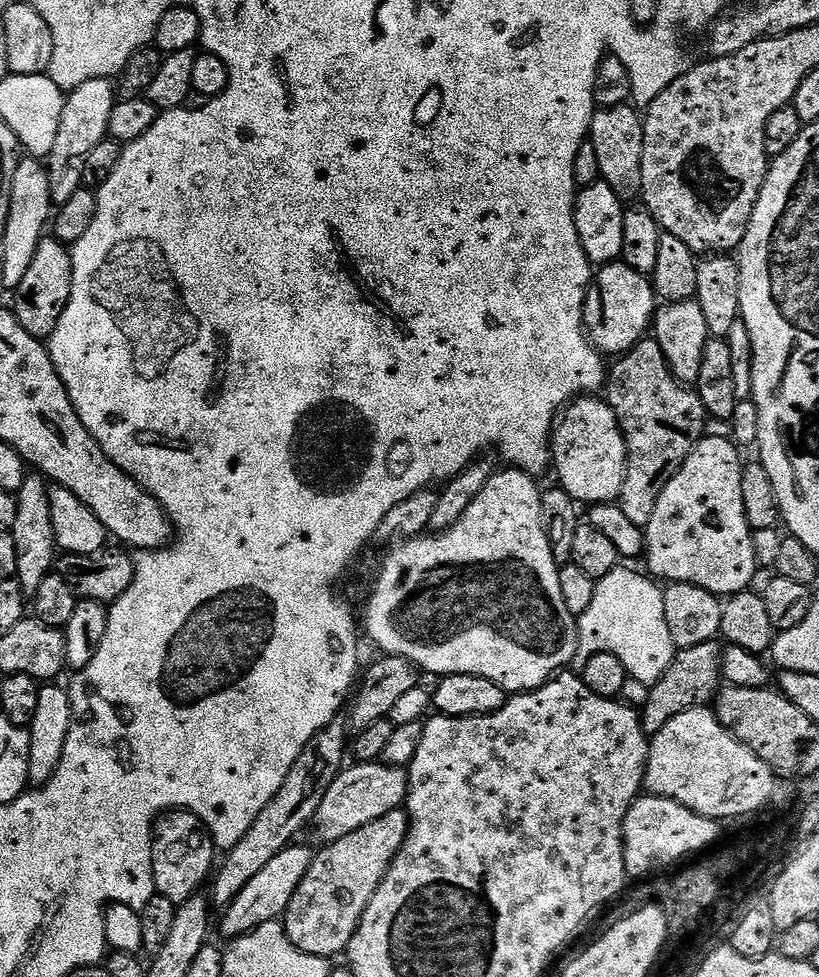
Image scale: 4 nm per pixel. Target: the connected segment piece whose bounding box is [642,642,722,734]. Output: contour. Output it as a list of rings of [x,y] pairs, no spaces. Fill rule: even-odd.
[[[716,642],[690,646],[677,651],[666,674],[662,674],[660,681],[648,689],[648,697],[642,705],[645,732],[649,734],[660,732],[662,726],[666,726],[666,722],[670,722],[670,718],[678,718],[678,714],[682,714],[686,710],[707,705],[717,695],[722,684],[718,659],[721,651],[721,645]]]

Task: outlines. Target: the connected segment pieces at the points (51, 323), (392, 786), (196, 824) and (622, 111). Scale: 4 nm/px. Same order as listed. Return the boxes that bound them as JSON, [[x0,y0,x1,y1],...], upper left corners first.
[[11,234,72,342],[314,762,408,844],[152,810,218,906],[590,103,644,202]]

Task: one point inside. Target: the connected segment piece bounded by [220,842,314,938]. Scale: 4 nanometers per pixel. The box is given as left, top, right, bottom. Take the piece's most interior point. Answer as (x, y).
(264, 899)

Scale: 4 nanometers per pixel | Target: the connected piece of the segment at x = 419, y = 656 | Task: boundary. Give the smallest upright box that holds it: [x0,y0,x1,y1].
[362,467,578,694]

